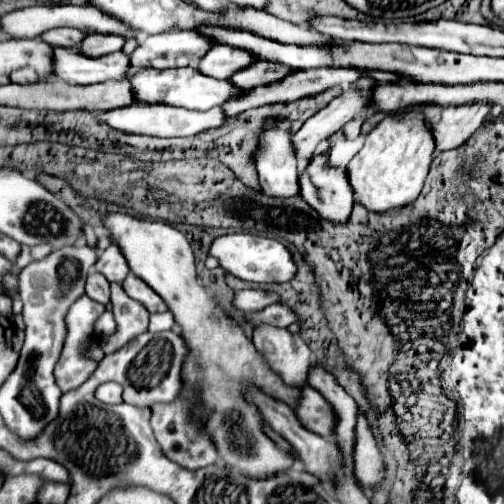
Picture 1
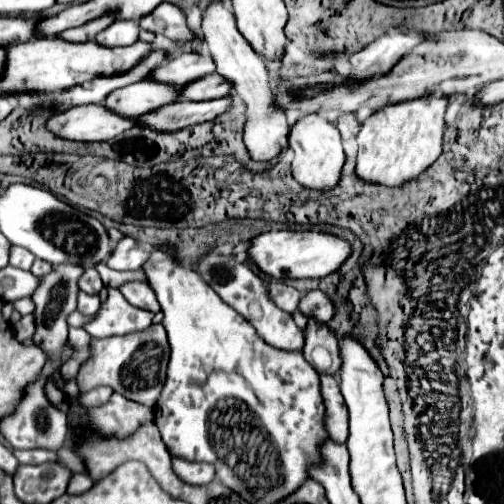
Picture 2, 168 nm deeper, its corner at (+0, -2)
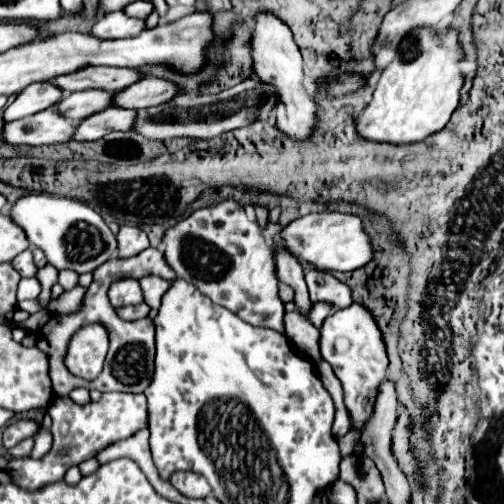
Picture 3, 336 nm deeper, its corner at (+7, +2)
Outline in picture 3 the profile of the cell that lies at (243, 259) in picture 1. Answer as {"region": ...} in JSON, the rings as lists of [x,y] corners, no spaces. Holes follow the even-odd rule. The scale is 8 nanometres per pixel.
{"region":[[[314,213],[304,215],[282,229],[288,249],[298,255],[300,261],[320,267],[322,271],[356,271],[366,267],[374,259],[372,239],[364,229],[358,215],[348,213]]]}

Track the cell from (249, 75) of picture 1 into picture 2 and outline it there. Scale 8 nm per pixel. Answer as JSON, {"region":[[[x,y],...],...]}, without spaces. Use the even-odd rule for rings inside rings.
{"region":[[[215,73],[215,75],[207,75],[205,79],[199,79],[191,85],[185,85],[183,99],[209,101],[209,99],[217,99],[217,97],[227,97],[227,95],[231,95],[231,91],[233,91],[231,83]]]}

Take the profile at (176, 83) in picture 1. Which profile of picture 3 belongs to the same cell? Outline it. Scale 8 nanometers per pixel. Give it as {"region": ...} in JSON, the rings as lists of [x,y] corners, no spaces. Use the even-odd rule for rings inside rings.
{"region":[[[82,91],[66,95],[56,103],[56,111],[68,119],[80,121],[92,115],[92,111],[102,111],[106,105],[112,105],[112,95],[108,91]]]}

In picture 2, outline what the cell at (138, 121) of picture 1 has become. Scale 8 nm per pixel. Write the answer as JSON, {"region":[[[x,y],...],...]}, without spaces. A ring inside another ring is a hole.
{"region":[[[105,105],[73,107],[49,121],[49,129],[55,135],[75,141],[109,141],[133,127],[139,127],[135,117],[123,117]]]}

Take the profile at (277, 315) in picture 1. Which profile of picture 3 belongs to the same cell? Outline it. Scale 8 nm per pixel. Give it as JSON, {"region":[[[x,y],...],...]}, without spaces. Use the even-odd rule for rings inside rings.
{"region":[[[308,269],[304,277],[306,277],[306,285],[308,285],[308,291],[310,291],[312,303],[324,299],[324,301],[334,303],[338,309],[344,309],[344,307],[348,307],[348,303],[352,303],[350,287],[340,283],[332,273]]]}

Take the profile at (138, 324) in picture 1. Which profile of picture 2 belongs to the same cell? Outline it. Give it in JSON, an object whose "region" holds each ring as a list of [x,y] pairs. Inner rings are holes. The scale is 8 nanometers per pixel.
{"region":[[[109,287],[109,299],[99,309],[99,317],[87,325],[87,333],[97,339],[129,335],[151,325],[153,313],[133,307],[119,289]]]}

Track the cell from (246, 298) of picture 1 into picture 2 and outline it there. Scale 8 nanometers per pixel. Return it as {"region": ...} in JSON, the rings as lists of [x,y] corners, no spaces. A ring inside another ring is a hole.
{"region":[[[275,281],[275,283],[269,283],[269,285],[267,285],[267,291],[269,291],[271,301],[273,301],[279,309],[283,309],[283,311],[287,311],[287,313],[293,313],[293,311],[297,309],[299,299],[301,299],[301,293],[299,293],[297,289],[285,285],[283,281]]]}

